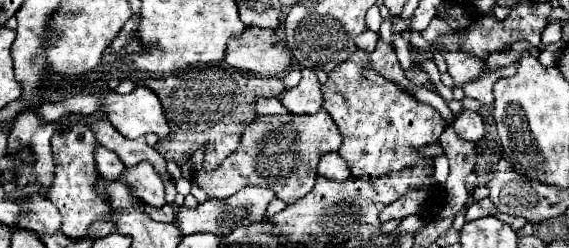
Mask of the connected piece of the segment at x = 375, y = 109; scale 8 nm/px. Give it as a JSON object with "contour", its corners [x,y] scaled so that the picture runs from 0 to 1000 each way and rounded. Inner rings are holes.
{"contour":[[[629,198],[612,246],[594,262],[566,343],[566,383],[569,440],[605,552],[594,625],[608,649],[626,722],[650,730],[675,698],[728,673],[745,641],[763,649],[742,625],[738,601],[770,577],[773,536],[784,520],[784,488],[763,431],[731,407],[692,327],[675,319],[654,270],[647,206]]]}

